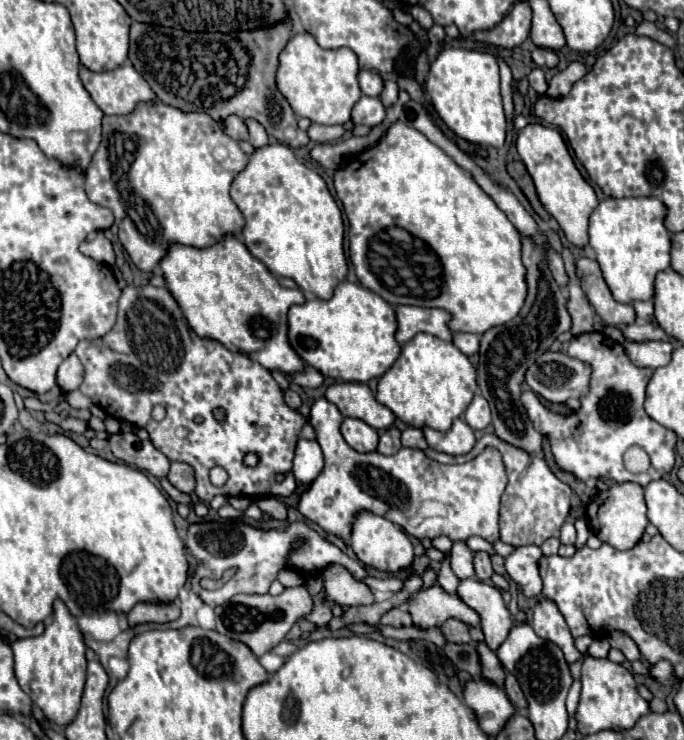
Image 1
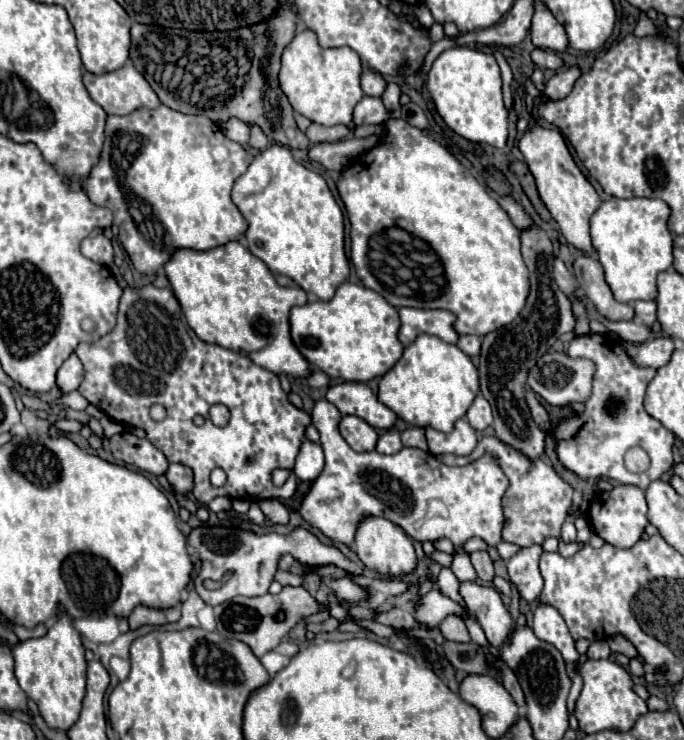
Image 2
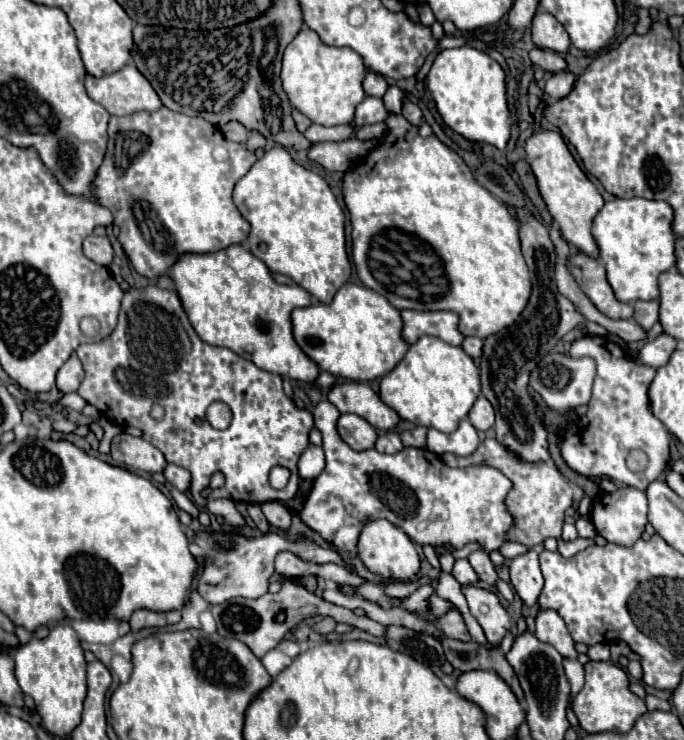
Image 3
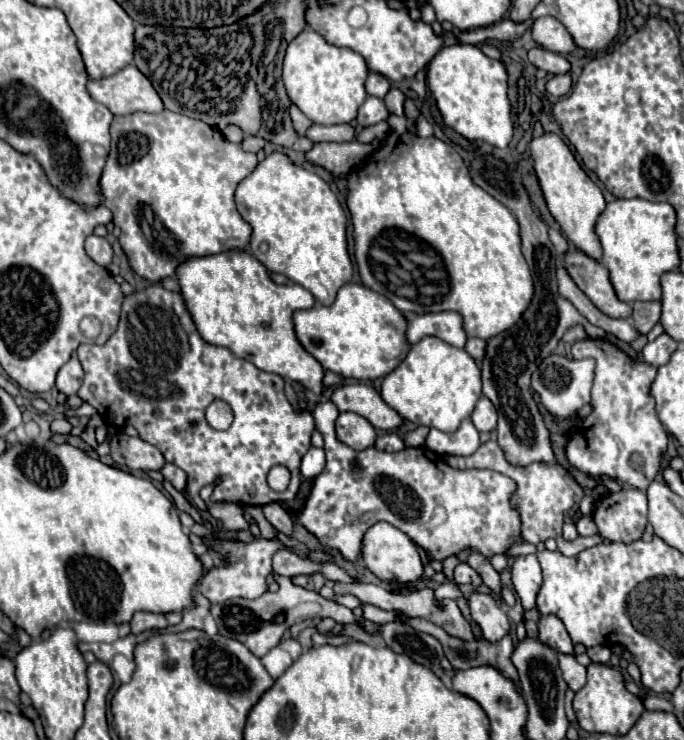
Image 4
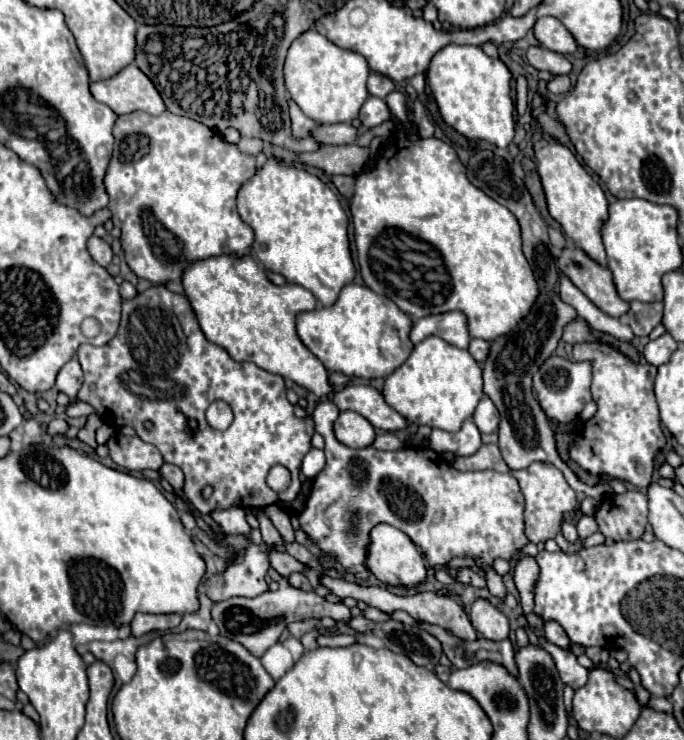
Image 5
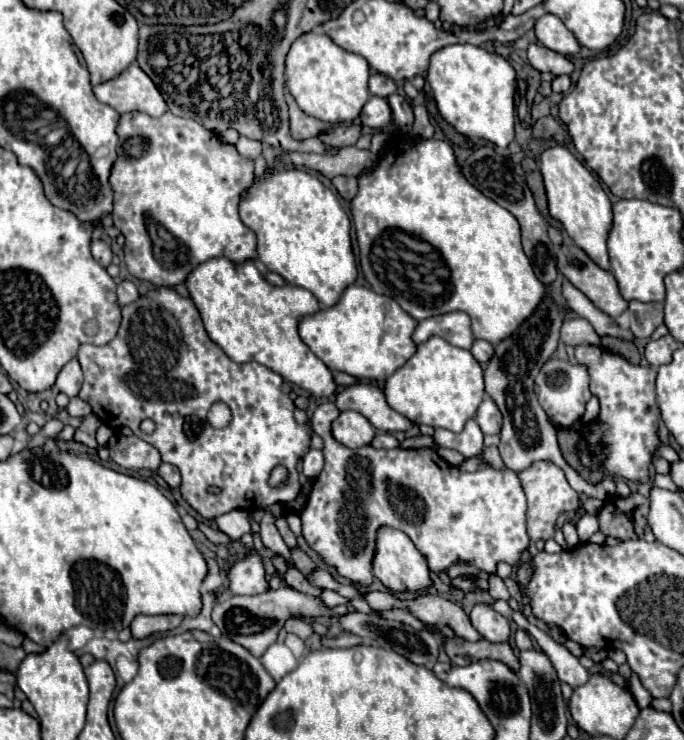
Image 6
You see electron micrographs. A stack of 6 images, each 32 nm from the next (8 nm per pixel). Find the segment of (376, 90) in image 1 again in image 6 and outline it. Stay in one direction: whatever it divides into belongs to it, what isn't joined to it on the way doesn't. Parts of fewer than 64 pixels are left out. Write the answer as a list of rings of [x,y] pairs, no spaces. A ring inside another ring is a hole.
[[[372,74],[368,88],[370,88],[370,94],[380,96],[380,98],[388,98],[390,94],[396,92],[396,82],[384,74]]]

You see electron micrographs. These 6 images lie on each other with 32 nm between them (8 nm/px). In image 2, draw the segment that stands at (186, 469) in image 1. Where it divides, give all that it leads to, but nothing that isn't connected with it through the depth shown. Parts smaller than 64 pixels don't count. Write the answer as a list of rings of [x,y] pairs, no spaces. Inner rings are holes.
[[[170,464],[166,470],[166,478],[182,494],[188,494],[192,490],[192,470],[184,468],[182,464]]]

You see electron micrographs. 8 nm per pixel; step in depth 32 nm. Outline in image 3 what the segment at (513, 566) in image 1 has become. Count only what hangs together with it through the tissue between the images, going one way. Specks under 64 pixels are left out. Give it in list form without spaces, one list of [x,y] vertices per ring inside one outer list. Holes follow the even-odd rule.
[[[538,544],[528,554],[512,558],[510,566],[508,566],[512,586],[526,606],[536,604],[536,598],[544,584],[544,578],[542,578],[540,566],[538,566],[538,554],[543,550],[543,544]]]

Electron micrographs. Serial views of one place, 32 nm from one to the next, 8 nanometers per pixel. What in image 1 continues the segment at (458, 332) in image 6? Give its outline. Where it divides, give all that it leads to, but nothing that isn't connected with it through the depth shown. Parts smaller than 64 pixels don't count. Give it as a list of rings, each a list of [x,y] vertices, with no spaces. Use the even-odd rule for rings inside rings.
[[[400,306],[400,308],[396,308],[396,316],[398,316],[396,340],[400,344],[408,344],[408,340],[412,340],[420,332],[428,332],[432,336],[446,340],[446,342],[454,340],[454,334],[448,326],[452,316],[444,310]]]

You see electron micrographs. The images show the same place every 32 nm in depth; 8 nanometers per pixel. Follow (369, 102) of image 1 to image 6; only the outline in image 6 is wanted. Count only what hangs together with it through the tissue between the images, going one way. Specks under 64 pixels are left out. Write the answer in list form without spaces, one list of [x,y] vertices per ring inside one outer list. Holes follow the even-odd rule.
[[[372,96],[364,108],[362,108],[362,114],[360,114],[360,120],[362,120],[362,126],[366,128],[384,128],[392,122],[392,110],[390,110],[390,104],[386,98],[380,98],[380,96]]]

